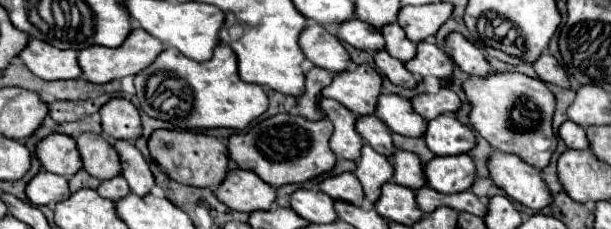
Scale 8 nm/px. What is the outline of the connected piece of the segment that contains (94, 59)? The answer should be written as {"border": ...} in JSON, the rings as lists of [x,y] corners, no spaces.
{"border":[[[137,28],[131,30],[131,34],[127,36],[127,40],[123,42],[123,46],[117,48],[105,48],[105,46],[89,46],[87,50],[79,52],[79,66],[83,72],[83,78],[89,82],[97,82],[97,84],[105,84],[109,80],[119,80],[123,76],[133,76],[137,74],[137,70],[143,70],[145,66],[149,66],[149,62],[153,62],[153,58],[163,50],[165,46],[153,38],[149,32]]]}

